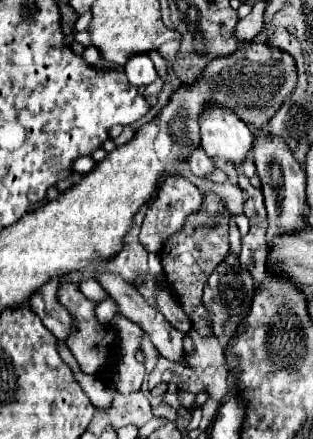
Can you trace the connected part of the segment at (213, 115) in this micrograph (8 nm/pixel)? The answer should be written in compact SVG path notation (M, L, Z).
M207 103L201 117L201 147L209 157L223 157L233 165L243 163L253 147L251 129L219 103Z

